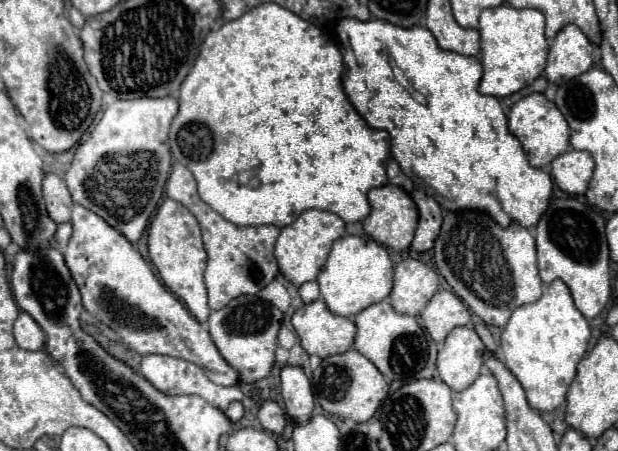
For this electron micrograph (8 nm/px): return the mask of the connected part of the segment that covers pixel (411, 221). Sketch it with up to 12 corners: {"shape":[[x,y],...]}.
{"shape":[[400,186],[368,192],[364,232],[406,250],[416,226],[414,200]]}

